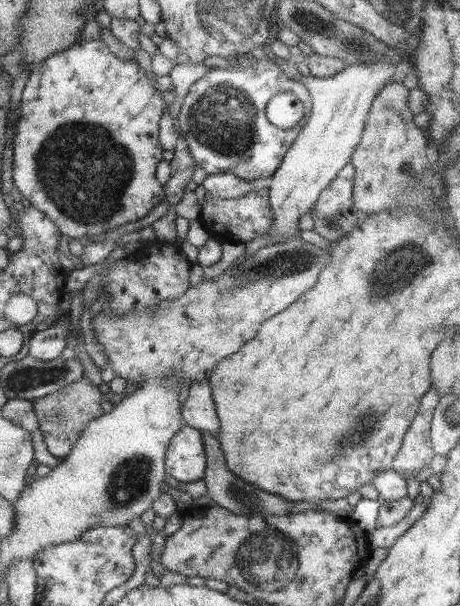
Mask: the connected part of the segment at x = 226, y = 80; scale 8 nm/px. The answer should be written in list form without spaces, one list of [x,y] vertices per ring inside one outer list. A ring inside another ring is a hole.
[[[249,53],[239,55],[237,59],[238,64],[233,68],[215,67],[192,84],[184,103],[181,105],[177,125],[185,133],[184,138],[188,143],[188,150],[196,160],[196,166],[204,169],[208,175],[233,173],[245,180],[272,177],[284,162],[287,151],[296,142],[296,138],[300,136],[301,130],[312,116],[312,94],[303,82],[291,79],[285,70],[271,60],[257,60],[257,58],[249,56]],[[281,92],[295,94],[307,107],[303,122],[298,127],[283,130],[271,123],[267,117],[267,103],[271,102],[273,96],[277,96]]]

